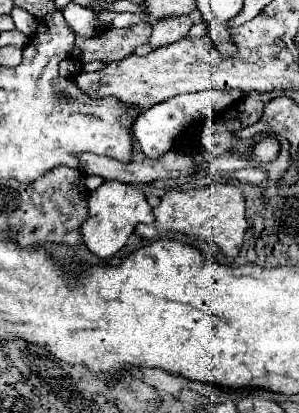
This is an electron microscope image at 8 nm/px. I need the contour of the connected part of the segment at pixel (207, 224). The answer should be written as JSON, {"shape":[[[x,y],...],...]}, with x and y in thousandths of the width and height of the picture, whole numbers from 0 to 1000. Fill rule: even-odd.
{"shape":[[[716,446],[682,450],[656,460],[569,460],[542,475],[535,494],[515,504],[522,538],[502,547],[462,542],[455,571],[482,581],[528,581],[555,576],[582,562],[656,571],[669,581],[689,581],[702,591],[722,591],[749,625],[783,625],[809,600],[809,576],[823,562],[823,528],[816,528],[816,475],[809,465],[776,446]]]}

